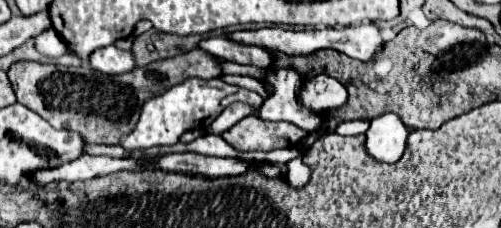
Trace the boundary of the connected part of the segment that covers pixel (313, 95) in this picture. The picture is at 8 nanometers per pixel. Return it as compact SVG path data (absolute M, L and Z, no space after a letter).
M317 75L303 85L301 97L311 111L329 111L347 101L347 89L329 75Z

